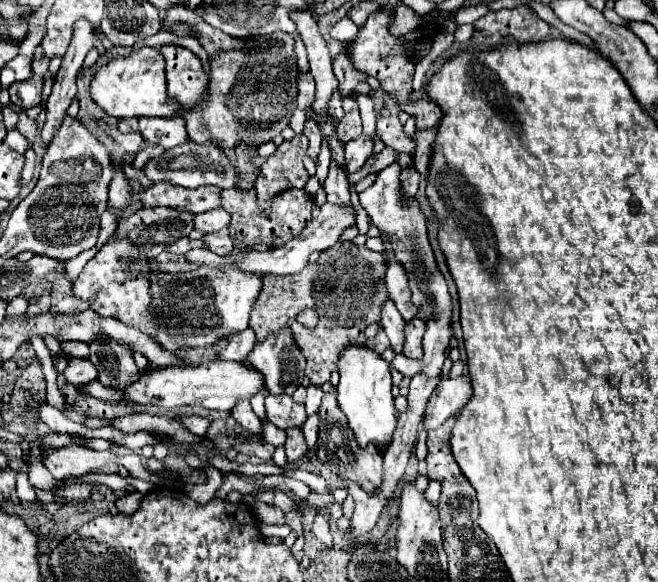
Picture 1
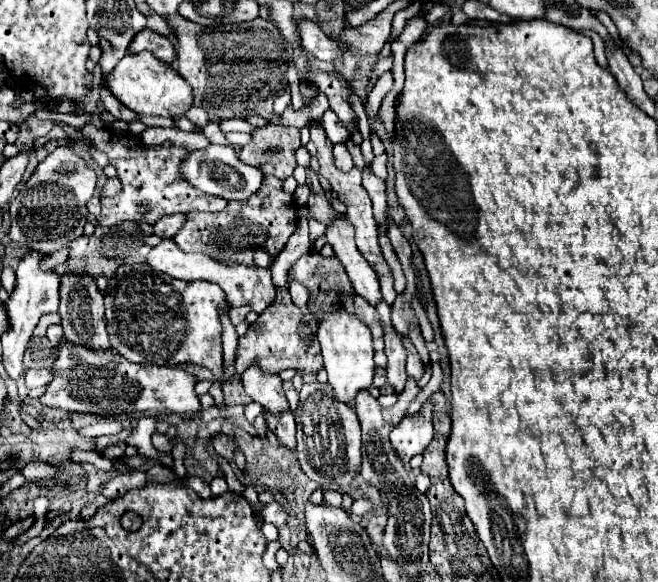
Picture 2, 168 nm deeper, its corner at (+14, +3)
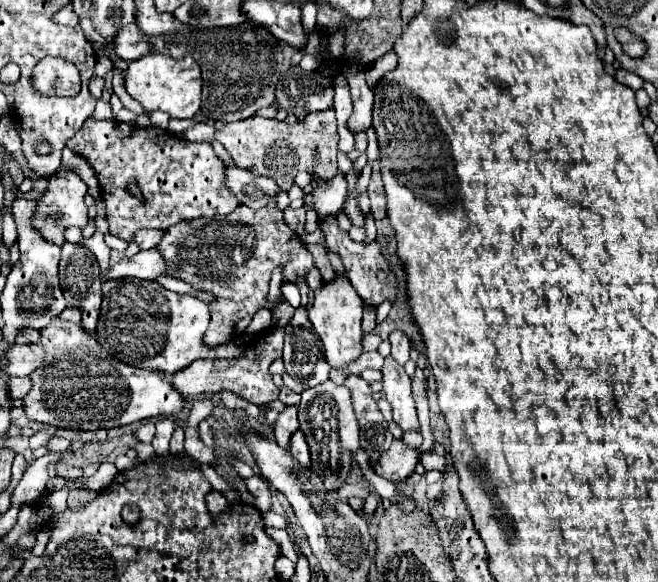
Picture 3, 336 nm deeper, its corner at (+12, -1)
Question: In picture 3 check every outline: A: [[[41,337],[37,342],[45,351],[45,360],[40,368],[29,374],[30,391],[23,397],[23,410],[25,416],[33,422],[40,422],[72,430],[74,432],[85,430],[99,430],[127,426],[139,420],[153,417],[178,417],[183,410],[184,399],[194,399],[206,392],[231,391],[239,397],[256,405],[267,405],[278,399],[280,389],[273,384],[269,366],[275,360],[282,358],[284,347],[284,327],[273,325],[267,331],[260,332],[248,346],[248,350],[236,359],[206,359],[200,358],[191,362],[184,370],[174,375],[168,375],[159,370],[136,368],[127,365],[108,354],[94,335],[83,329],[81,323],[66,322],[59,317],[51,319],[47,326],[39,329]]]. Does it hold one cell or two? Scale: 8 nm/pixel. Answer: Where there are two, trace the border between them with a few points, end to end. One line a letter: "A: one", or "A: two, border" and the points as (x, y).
A: two, border (170, 375), (170, 385), (184, 398)

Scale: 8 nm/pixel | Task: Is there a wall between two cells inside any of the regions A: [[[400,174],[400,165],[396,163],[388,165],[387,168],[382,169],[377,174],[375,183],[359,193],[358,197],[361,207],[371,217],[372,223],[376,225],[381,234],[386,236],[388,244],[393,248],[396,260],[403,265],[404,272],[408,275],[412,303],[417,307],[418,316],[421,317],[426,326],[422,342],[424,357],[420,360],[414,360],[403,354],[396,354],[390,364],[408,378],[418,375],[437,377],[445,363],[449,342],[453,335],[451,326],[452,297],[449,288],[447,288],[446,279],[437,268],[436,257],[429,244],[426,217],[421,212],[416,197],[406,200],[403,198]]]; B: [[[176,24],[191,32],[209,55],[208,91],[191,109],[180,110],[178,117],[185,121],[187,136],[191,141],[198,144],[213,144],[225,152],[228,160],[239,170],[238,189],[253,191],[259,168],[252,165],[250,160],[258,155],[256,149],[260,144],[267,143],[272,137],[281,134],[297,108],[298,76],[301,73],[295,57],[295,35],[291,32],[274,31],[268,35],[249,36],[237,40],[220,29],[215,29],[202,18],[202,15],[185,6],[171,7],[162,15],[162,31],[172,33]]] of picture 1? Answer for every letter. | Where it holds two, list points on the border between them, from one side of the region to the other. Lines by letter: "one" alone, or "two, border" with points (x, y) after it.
A: one
B: two, border (243, 39), (241, 47), (214, 52), (209, 56)

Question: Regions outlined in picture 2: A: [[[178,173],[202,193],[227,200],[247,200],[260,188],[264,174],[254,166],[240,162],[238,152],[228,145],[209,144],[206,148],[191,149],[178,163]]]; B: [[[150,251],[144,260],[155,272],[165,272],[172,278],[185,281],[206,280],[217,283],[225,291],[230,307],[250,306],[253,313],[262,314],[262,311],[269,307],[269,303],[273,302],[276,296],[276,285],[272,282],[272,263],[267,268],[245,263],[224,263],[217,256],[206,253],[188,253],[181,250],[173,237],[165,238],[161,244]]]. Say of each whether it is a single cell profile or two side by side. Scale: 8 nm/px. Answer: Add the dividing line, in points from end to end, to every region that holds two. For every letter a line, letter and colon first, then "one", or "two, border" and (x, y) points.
A: one
B: one

